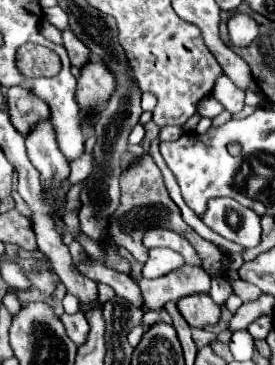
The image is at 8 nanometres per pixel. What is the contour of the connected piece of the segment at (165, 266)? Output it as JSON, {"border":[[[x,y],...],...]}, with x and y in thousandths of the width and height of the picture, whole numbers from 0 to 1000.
{"border":[[[553,679],[538,690],[538,712],[524,723],[524,762],[582,762],[611,751],[618,740],[640,740],[640,729],[662,729],[669,712],[611,679]]]}

